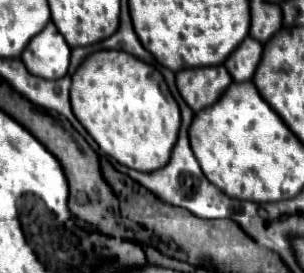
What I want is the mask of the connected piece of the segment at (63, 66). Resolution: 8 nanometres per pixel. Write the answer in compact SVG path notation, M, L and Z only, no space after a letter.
M51 22L29 42L25 52L21 54L21 60L29 68L29 72L45 80L63 78L69 70L69 58L71 48L65 44L65 38Z

